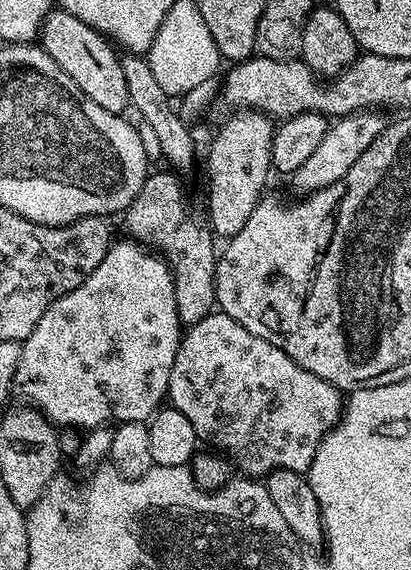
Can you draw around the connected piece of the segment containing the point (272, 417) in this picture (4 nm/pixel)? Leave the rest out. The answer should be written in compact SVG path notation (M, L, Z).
M219 310L181 335L174 370L170 370L167 399L171 407L190 418L197 441L213 444L208 446L223 453L248 478L263 478L279 468L307 473L315 460L317 463L324 435L340 421L346 403L341 389L304 370L278 350L278 346L266 342L266 338L258 338L258 334L250 334L246 326Z

